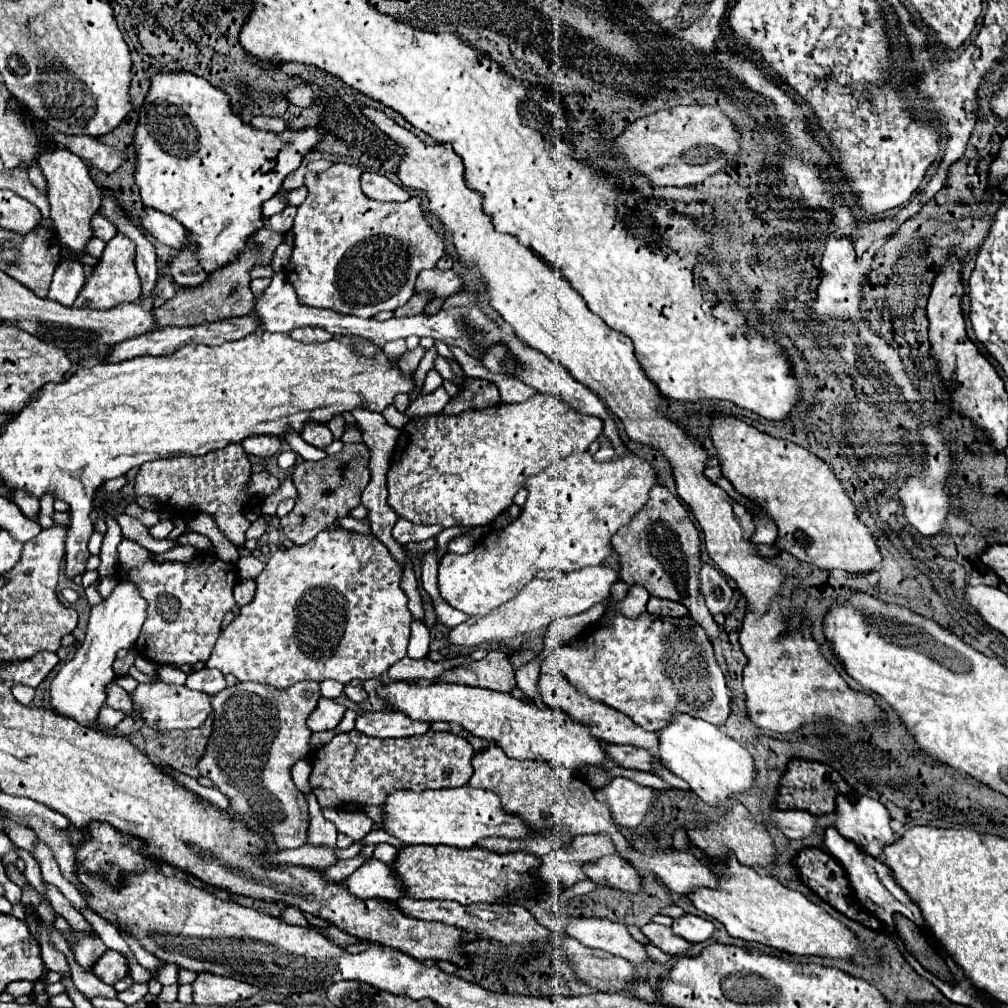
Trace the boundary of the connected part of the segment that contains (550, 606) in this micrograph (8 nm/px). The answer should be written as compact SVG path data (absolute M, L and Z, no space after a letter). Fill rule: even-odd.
M595 566L595 568L581 568L577 572L563 574L555 580L531 580L525 584L515 598L505 602L505 606L499 606L493 610L493 614L469 618L467 622L455 626L451 630L451 644L459 646L479 646L485 642L503 642L513 636L533 632L541 626L549 626L561 616L575 616L585 610L589 610L593 604L605 600L609 596L609 590L613 582L617 580L617 574L613 568Z

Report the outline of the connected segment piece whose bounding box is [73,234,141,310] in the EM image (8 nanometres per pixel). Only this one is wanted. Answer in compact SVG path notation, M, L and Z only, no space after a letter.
M117 234L111 242L107 242L107 248L95 266L93 274L87 278L81 294L75 300L75 308L93 308L93 310L109 310L121 302L133 302L141 294L139 286L139 276L135 270L135 246L125 234Z

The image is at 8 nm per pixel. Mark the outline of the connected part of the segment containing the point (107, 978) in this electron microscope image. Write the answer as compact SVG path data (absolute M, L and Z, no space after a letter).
M107 950L101 958L97 958L97 966L93 966L91 972L105 984L113 986L117 980L127 976L127 962L119 952Z

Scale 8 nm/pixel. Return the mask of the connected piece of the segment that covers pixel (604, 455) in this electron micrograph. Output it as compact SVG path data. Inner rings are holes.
M599 438L599 442L601 442L601 448L593 454L593 458L599 460L599 462L607 462L607 460L611 460L611 458L615 456L613 444L611 444L607 438Z

